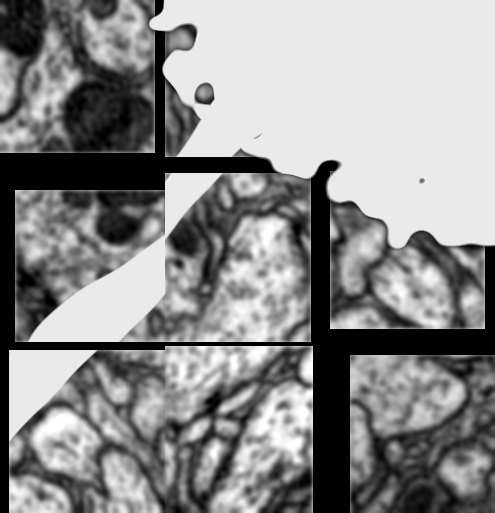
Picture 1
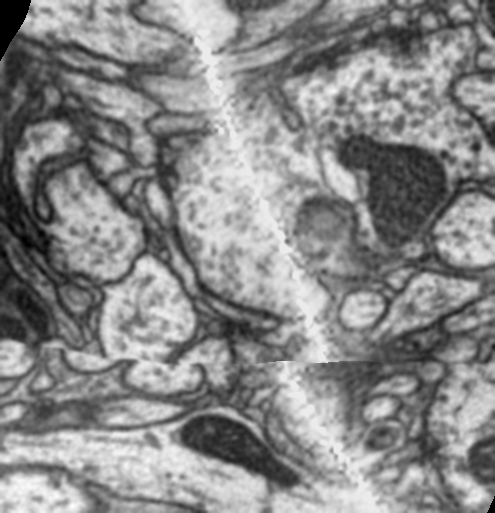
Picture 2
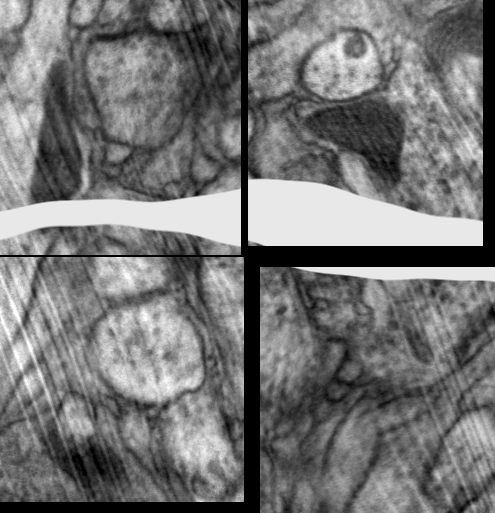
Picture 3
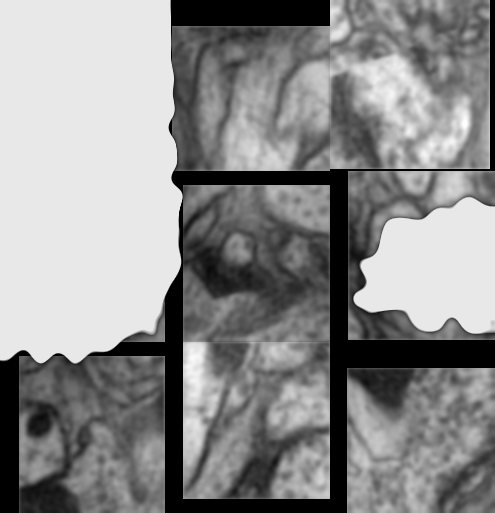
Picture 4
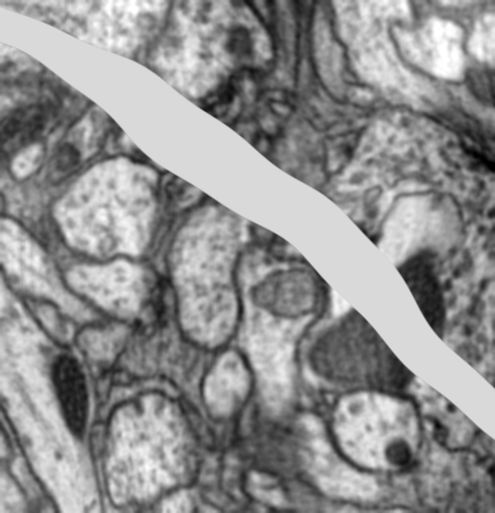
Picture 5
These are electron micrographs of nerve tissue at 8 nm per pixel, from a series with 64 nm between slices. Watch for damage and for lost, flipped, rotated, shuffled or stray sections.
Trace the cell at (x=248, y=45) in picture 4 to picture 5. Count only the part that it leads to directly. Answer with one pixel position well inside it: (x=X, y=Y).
(x=362, y=96)

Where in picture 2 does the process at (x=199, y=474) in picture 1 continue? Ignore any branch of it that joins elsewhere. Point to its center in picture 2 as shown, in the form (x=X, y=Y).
(x=106, y=159)

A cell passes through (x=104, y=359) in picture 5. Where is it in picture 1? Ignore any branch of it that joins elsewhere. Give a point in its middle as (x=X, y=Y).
(x=363, y=230)

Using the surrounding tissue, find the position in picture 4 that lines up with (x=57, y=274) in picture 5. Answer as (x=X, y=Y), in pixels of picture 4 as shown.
(x=260, y=428)

